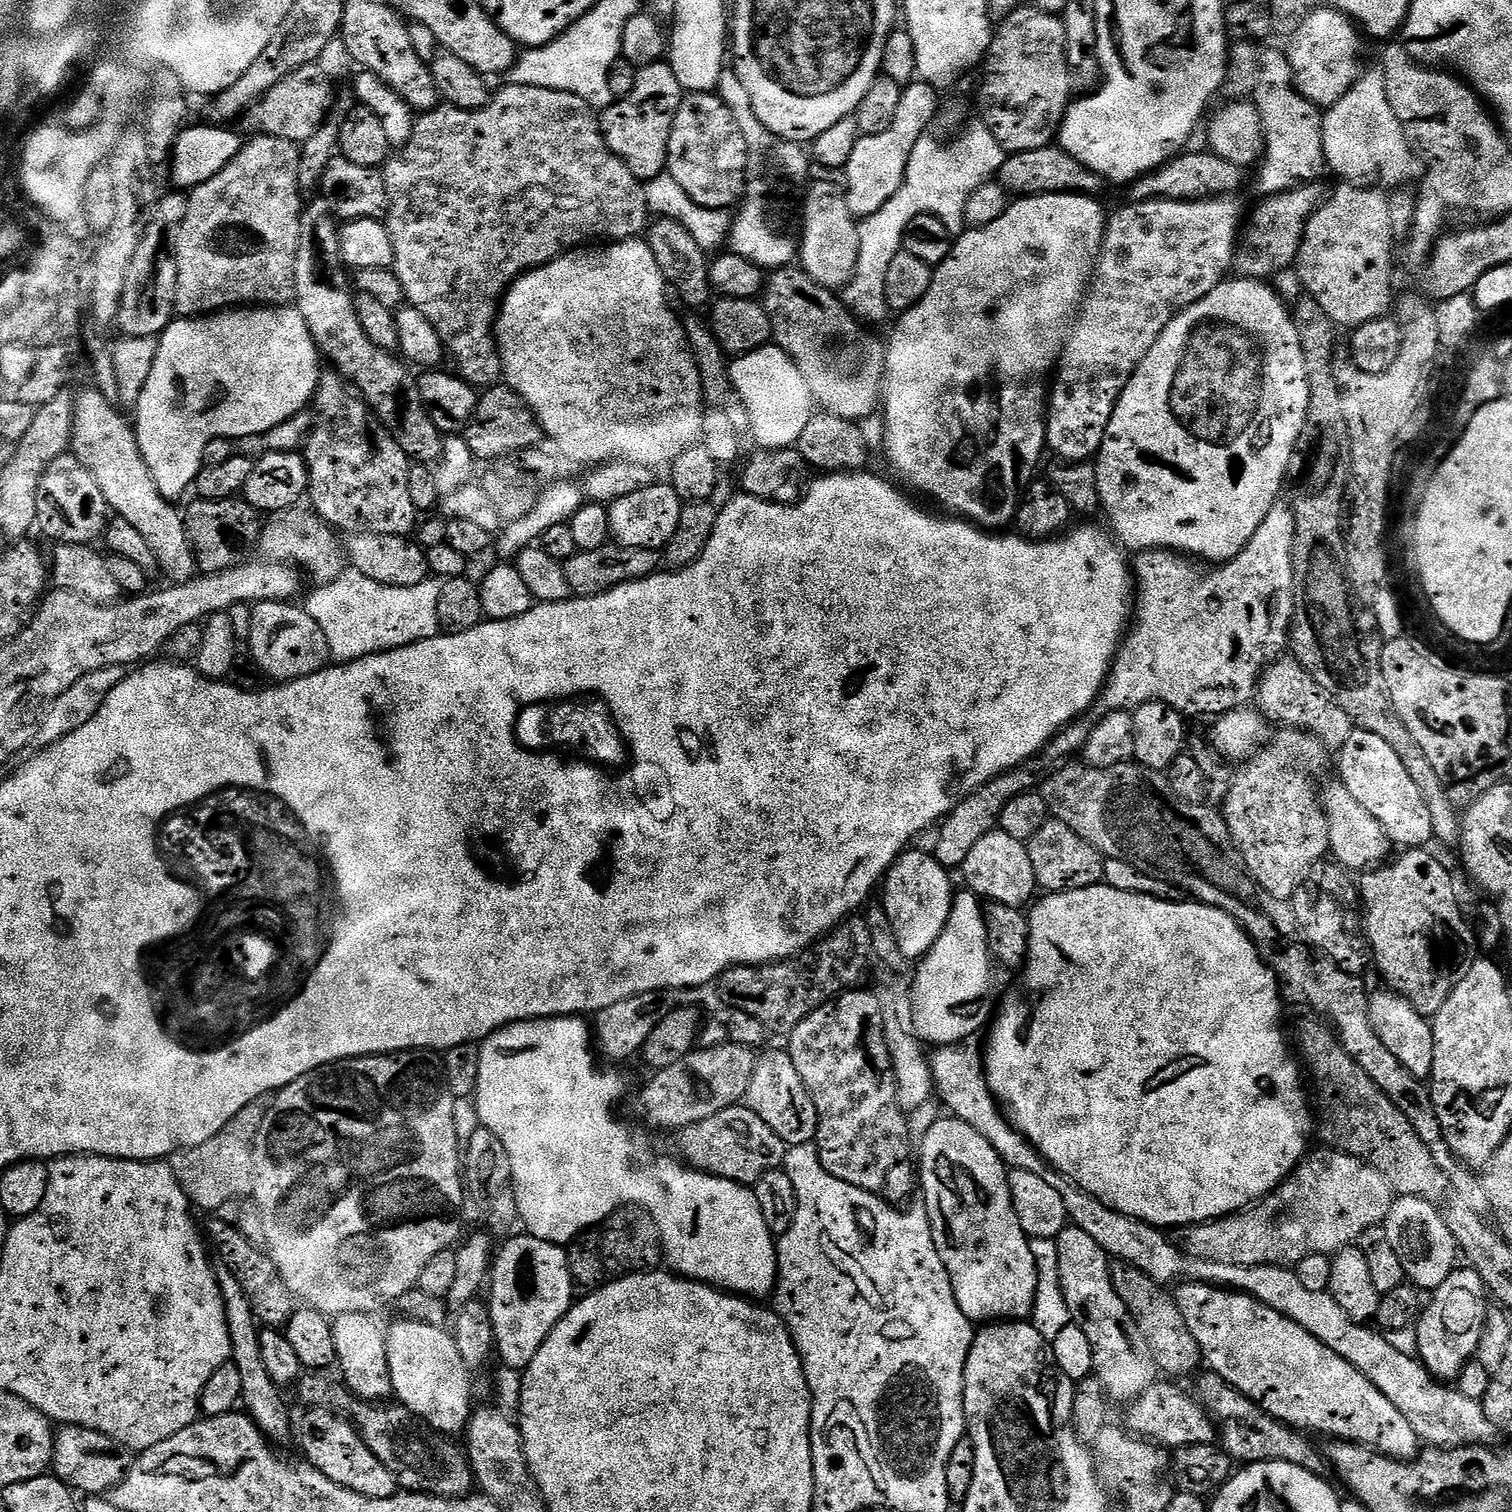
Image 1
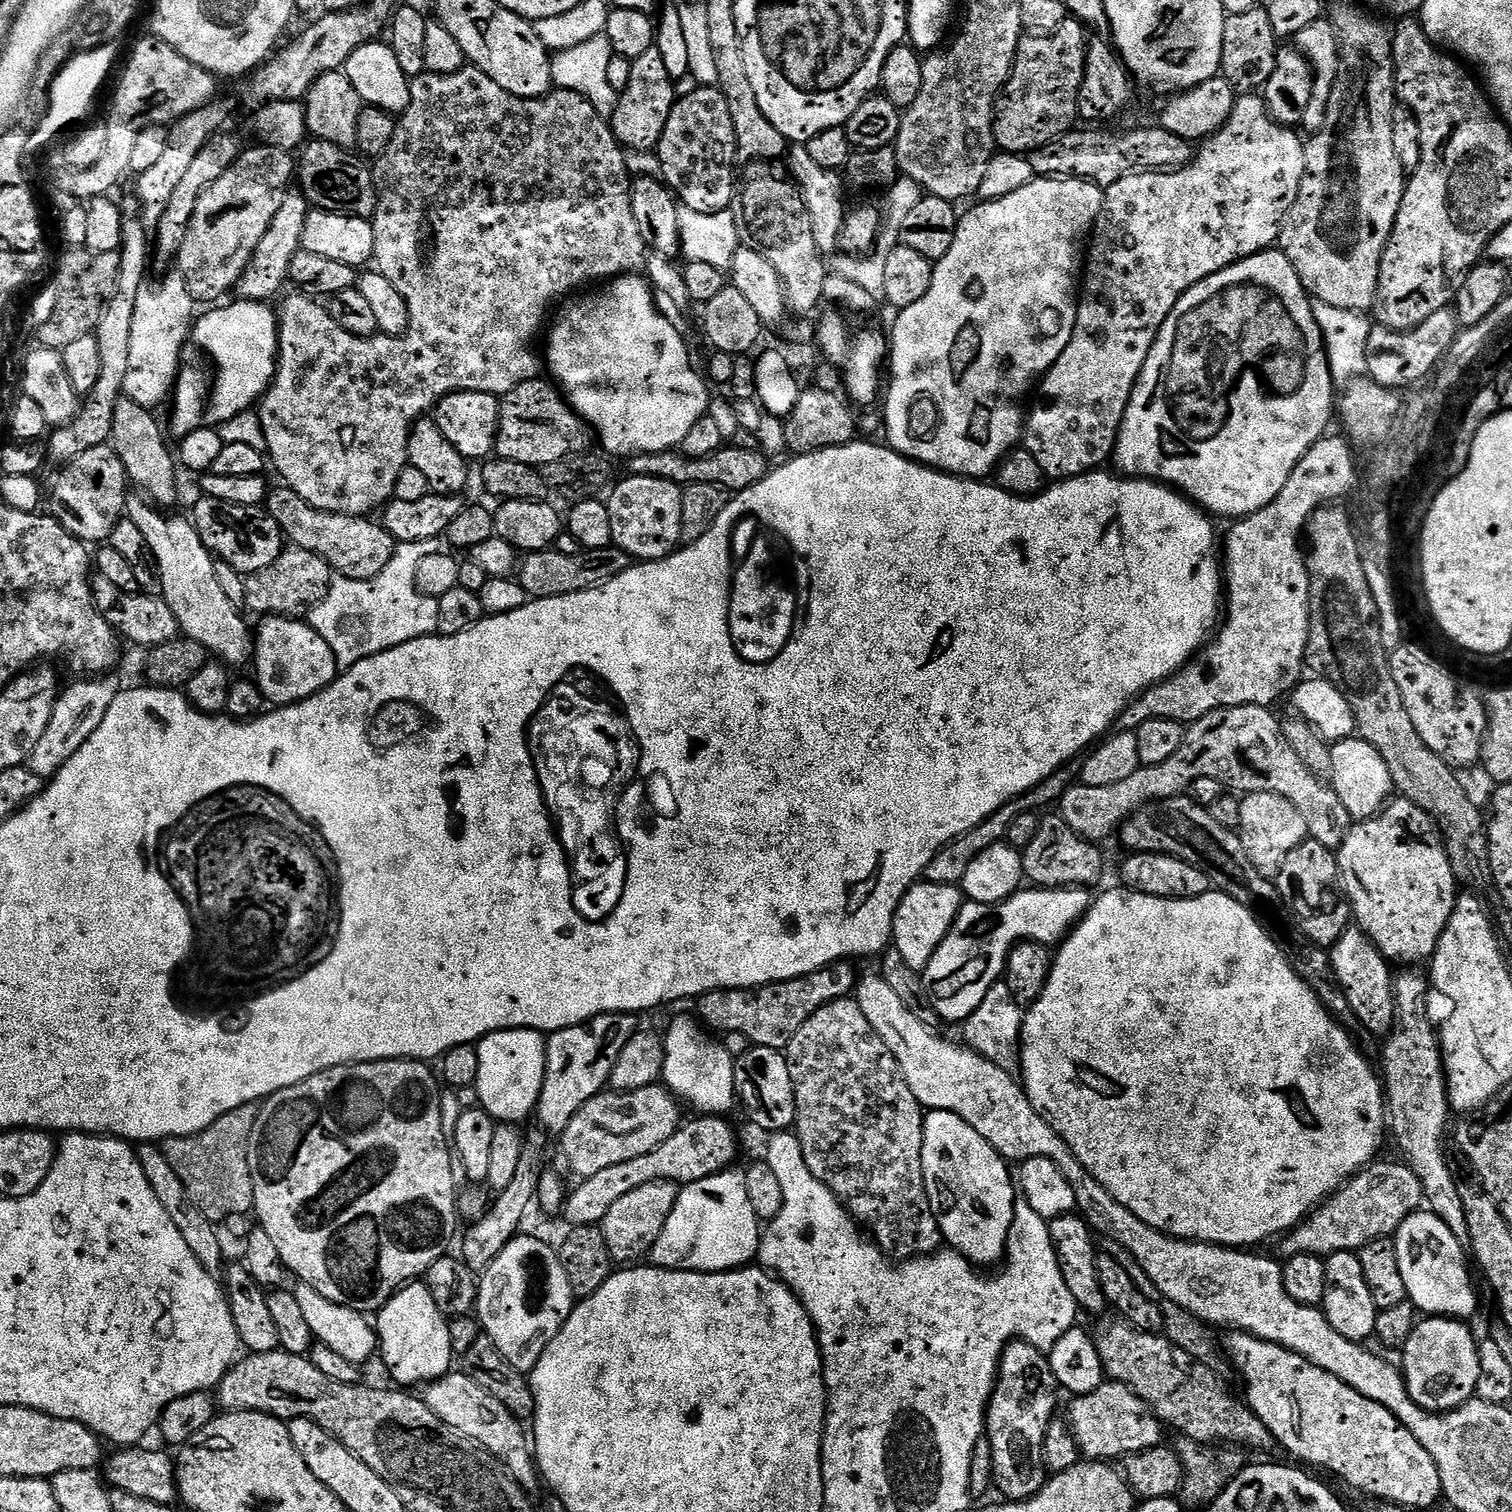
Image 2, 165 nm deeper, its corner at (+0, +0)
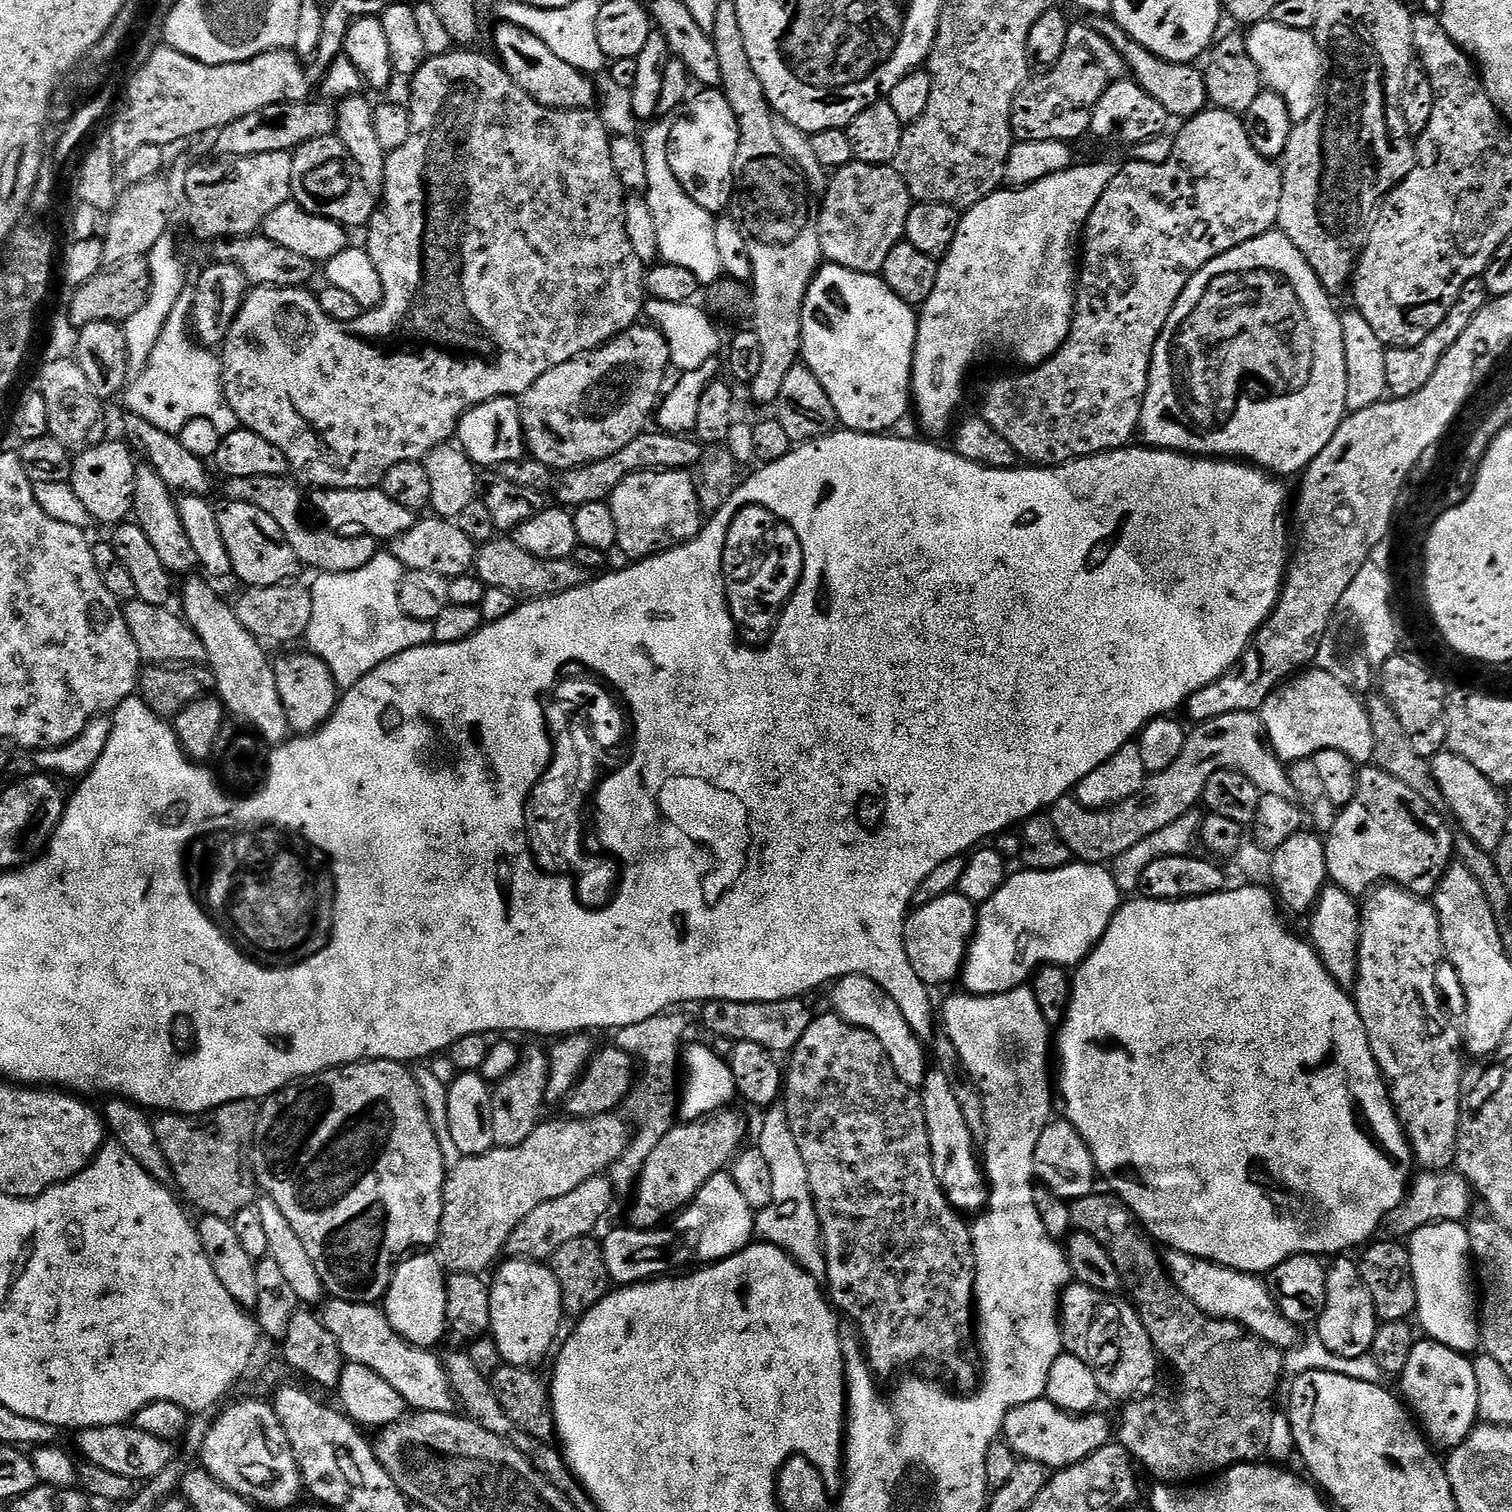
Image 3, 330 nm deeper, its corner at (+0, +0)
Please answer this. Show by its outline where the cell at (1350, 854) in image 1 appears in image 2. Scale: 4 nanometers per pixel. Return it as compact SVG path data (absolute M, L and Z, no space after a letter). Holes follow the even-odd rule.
M1234 706L1214 710L1187 725L1182 746L1171 758L1166 758L1166 762L1149 768L1141 766L1138 770L1134 770L1134 774L1130 774L1130 778L1118 782L1118 786L1086 786L1079 782L1073 783L1065 790L1064 797L1058 801L1058 814L1070 826L1070 830L1074 830L1082 839L1101 842L1100 840L1106 839L1111 832L1113 835L1129 816L1137 815L1144 805L1151 804L1154 800L1185 795L1198 778L1218 778L1218 782L1222 782L1225 789L1236 794L1273 792L1286 798L1286 802L1290 802L1294 810L1302 814L1311 839L1322 842L1322 846L1327 848L1339 849L1344 841L1344 835L1354 823L1353 818L1346 810L1346 806L1342 806L1342 798L1338 798L1331 783L1319 780L1314 774L1310 774L1302 758L1294 754L1294 746L1286 742L1281 721L1279 719L1276 721L1274 713L1275 711L1258 706Z

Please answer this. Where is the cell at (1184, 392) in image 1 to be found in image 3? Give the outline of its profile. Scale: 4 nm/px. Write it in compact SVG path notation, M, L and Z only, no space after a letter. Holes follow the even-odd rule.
M1279 230L1267 232L1250 242L1239 244L1234 250L1224 252L1206 266L1202 266L1202 270L1198 270L1194 278L1190 278L1186 290L1182 290L1152 351L1148 389L1144 395L1138 429L1139 435L1144 435L1143 443L1150 448L1165 452L1182 452L1197 458L1235 458L1280 478L1292 475L1295 477L1303 473L1308 463L1318 458L1322 450L1326 450L1326 442L1334 438L1334 430L1338 430L1348 412L1347 366L1340 325L1341 313L1332 309L1332 300L1333 297L1320 284L1306 258L1302 258L1298 246L1294 246L1294 242L1290 242L1290 238L1286 238Z

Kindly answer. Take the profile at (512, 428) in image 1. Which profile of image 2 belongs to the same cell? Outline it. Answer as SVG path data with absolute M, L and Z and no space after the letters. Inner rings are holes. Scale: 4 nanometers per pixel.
M537 378L522 382L500 400L496 456L510 458L510 462L526 462L531 468L542 469L550 462L558 462L558 458L587 452L593 447L592 444L592 429L568 405L564 393L551 379Z

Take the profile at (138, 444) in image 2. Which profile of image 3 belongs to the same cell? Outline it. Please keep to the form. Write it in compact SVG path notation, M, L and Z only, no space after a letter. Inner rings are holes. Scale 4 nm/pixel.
M146 462L141 463L136 469L136 478L134 480L134 502L132 503L132 516L135 523L142 526L142 530L146 530L146 538L150 538L151 544L154 546L154 551L158 553L158 558L162 558L162 566L166 566L166 570L173 574L179 572L188 572L184 574L192 574L197 571L198 563L194 548L190 546L189 535L186 534L186 529L182 524L182 518L179 517L179 506L177 497L172 489L166 486L166 482L162 482L162 477L158 475L158 470L154 470Z

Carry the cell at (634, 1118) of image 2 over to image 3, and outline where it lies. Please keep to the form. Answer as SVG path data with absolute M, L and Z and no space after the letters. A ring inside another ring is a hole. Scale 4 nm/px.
M607 1112L601 1116L564 1118L561 1124L556 1120L549 1124L541 1122L522 1146L495 1147L481 1156L457 1159L444 1181L438 1241L443 1267L449 1273L484 1274L501 1259L508 1246L508 1235L530 1210L542 1206L542 1202L570 1194L570 1190L582 1186L592 1176L607 1173L634 1135L629 1121L621 1116Z

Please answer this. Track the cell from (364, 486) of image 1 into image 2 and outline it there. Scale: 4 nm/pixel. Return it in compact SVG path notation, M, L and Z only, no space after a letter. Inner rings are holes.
M465 66L462 70L458 70L454 74L434 74L433 72L423 72L421 76L411 77L410 83L410 106L406 106L406 110L399 113L396 122L396 133L394 134L394 142L390 142L390 146L384 153L375 161L372 168L372 177L376 183L376 191L378 193L378 203L376 205L376 214L371 217L372 225L374 226L374 234L376 235L376 254L375 259L388 260L387 271L390 273L393 281L398 285L402 298L408 307L410 314L410 322L408 329L404 331L403 336L385 336L377 334L367 336L366 338L358 338L354 334L346 334L346 330L342 330L342 326L338 326L338 322L334 322L334 318L328 316L327 307L323 303L317 302L311 295L296 294L300 296L292 296L284 305L279 305L278 308L278 325L280 327L280 354L276 358L276 376L272 379L272 385L268 391L264 393L258 404L260 413L260 425L264 434L264 447L266 449L267 459L276 467L276 472L281 476L283 483L290 490L294 490L294 494L298 494L298 498L302 498L310 506L314 506L323 512L337 512L338 514L346 514L347 516L367 516L373 515L372 511L383 509L394 497L394 482L398 482L398 474L402 474L402 470L408 463L408 433L411 432L413 424L421 419L425 414L433 411L434 405L439 402L444 396L448 396L452 392L485 392L491 396L502 398L510 390L514 390L514 386L518 386L527 380L537 379L542 372L542 356L532 349L532 343L536 340L536 335L545 327L544 315L548 312L548 307L555 302L559 296L571 297L577 290L587 289L589 286L595 285L597 282L608 282L617 276L625 274L640 274L646 268L646 245L642 238L642 233L638 231L638 221L634 218L634 210L630 210L630 190L632 189L632 180L630 179L627 170L626 162L624 161L625 149L616 140L615 134L612 132L612 125L605 117L598 114L598 110L594 110L594 106L582 94L577 92L565 92L563 90L553 90L547 96L531 100L530 98L518 98L514 94L510 94L510 90L502 90L502 86L498 86L498 82L494 82L494 78L490 78L482 70L471 66Z

